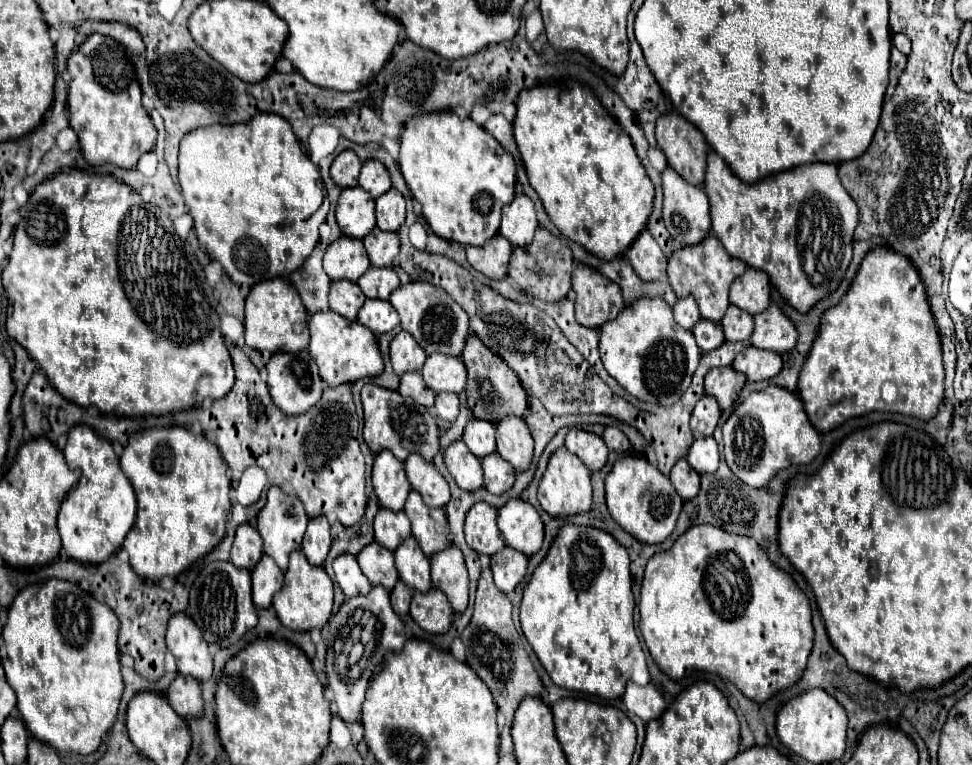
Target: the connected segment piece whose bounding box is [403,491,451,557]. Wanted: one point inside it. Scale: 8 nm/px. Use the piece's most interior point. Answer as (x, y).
(424, 526)

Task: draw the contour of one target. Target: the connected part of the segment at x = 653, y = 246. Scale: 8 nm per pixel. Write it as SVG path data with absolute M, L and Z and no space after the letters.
M643 229L633 245L627 247L625 257L645 281L661 281L667 275L667 255L659 249L657 241L647 229Z

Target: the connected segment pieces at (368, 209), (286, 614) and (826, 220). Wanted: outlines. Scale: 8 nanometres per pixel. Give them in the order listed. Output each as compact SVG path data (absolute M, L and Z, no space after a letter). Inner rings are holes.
M359 185L343 189L337 201L337 223L343 235L363 239L375 227L375 199Z
M295 549L289 555L289 569L285 571L285 585L275 595L273 607L281 623L293 631L321 629L329 621L331 609L333 609L333 581L325 573L323 567L311 565L307 557L299 549Z
M711 149L707 153L707 171L703 185L711 203L711 229L723 243L725 251L731 257L745 261L749 267L765 271L783 299L787 299L797 311L809 311L819 299L837 289L837 285L845 277L847 265L851 263L851 243L853 231L859 221L859 209L851 195L845 191L835 163L801 165L797 169L775 173L761 179L759 183L749 185L735 177L727 163ZM775 213L781 215L779 221L775 221Z

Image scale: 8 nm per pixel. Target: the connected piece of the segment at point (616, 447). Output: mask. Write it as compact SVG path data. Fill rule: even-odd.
M607 427L603 433L603 441L611 451L617 451L617 453L629 451L629 439L617 427Z

